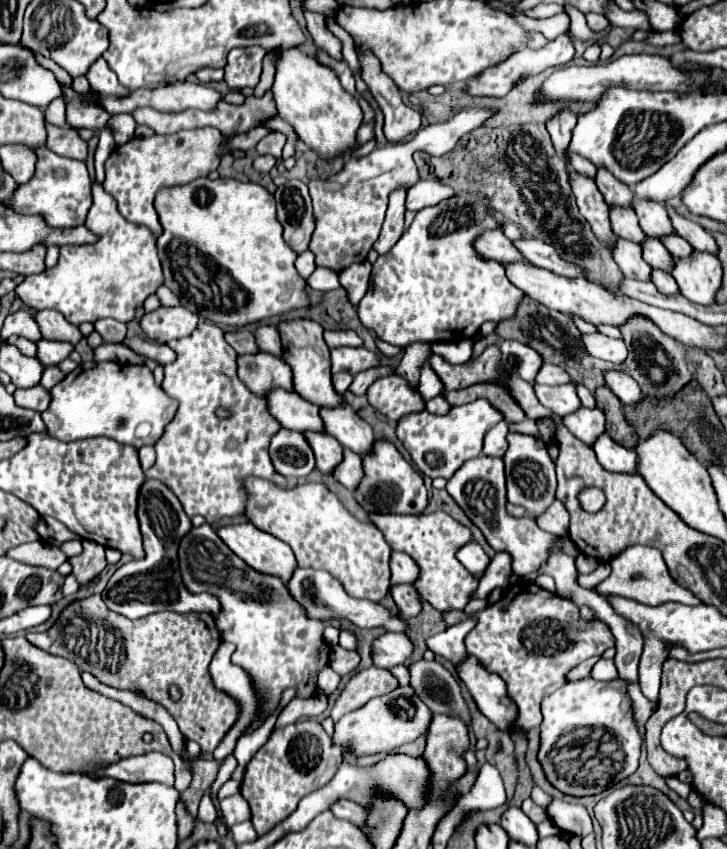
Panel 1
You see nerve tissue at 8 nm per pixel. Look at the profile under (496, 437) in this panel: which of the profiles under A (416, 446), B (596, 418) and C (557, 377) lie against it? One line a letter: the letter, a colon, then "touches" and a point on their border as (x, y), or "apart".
A: touches (487, 432)
B: apart
C: apart

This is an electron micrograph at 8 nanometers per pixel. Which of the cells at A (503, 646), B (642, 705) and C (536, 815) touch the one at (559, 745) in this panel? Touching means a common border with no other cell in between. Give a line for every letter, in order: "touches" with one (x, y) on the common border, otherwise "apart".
A: touches (543, 698)
B: touches (632, 713)
C: apart

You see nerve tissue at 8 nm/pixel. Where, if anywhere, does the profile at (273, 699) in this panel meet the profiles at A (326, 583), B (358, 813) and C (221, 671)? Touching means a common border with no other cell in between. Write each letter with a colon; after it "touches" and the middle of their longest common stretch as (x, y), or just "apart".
A: touches (302, 606)
B: apart
C: touches (250, 680)

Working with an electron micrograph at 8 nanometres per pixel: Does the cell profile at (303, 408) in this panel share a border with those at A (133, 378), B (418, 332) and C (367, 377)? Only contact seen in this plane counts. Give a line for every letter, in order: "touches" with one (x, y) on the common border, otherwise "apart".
A: apart
B: apart
C: apart

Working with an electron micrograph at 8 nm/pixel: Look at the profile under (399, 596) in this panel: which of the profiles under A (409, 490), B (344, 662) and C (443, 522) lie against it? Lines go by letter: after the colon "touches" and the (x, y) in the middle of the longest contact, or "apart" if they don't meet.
A: apart
B: apart
C: touches (418, 590)

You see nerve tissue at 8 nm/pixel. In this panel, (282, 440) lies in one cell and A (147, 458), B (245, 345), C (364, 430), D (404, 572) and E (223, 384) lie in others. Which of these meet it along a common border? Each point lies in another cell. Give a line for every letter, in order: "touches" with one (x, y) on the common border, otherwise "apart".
A: apart
B: apart
C: apart
D: apart
E: touches (271, 460)

